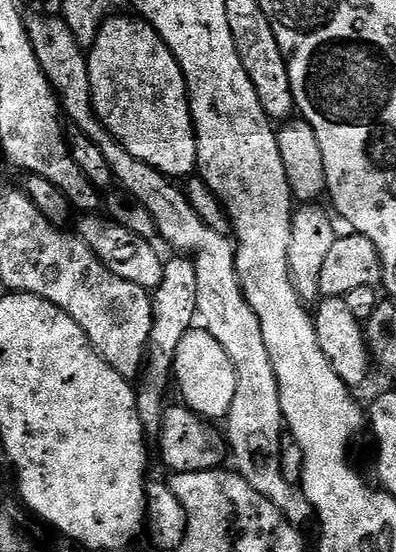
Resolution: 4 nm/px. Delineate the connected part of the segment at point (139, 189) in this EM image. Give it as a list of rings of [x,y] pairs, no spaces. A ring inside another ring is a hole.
[[[29,16],[26,24],[28,26],[28,37],[32,41],[36,59],[49,84],[52,85],[52,90],[56,92],[63,116],[67,120],[69,117],[72,120],[71,124],[75,128],[81,129],[96,144],[98,151],[106,157],[106,163],[112,172],[113,182],[121,190],[132,195],[134,199],[138,199],[143,207],[146,207],[151,218],[154,219],[154,227],[159,240],[164,240],[170,248],[176,249],[172,251],[177,254],[190,255],[192,266],[198,277],[196,316],[199,324],[210,335],[214,335],[214,339],[218,339],[218,343],[222,343],[222,351],[226,351],[226,355],[230,355],[230,363],[234,363],[234,371],[238,379],[238,387],[234,391],[234,403],[230,407],[226,418],[226,424],[228,424],[226,440],[231,460],[236,460],[236,465],[234,464],[235,472],[241,473],[246,479],[246,483],[250,483],[250,487],[254,487],[254,491],[258,491],[258,495],[266,495],[266,499],[270,499],[270,503],[274,503],[274,507],[278,507],[278,511],[282,511],[282,515],[287,521],[301,523],[300,521],[306,520],[307,517],[311,518],[313,516],[312,504],[305,499],[299,488],[286,483],[286,480],[282,477],[282,467],[280,466],[282,442],[280,442],[280,436],[285,436],[286,426],[282,415],[282,403],[278,395],[278,379],[274,375],[274,367],[270,363],[270,351],[266,351],[266,339],[262,339],[262,323],[258,323],[258,315],[254,315],[254,311],[248,300],[244,298],[244,292],[240,286],[238,271],[236,270],[236,246],[233,240],[225,234],[206,227],[206,223],[202,223],[202,219],[198,219],[198,211],[194,211],[194,207],[189,203],[187,192],[181,186],[180,189],[176,186],[179,184],[173,183],[154,167],[134,159],[134,155],[130,155],[130,151],[126,151],[120,145],[120,142],[105,129],[104,124],[100,122],[96,115],[95,107],[92,106],[88,58],[85,50],[76,42],[76,36],[72,34],[65,21],[59,16]]]

